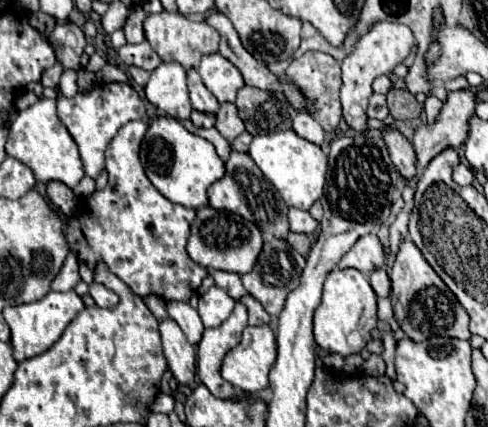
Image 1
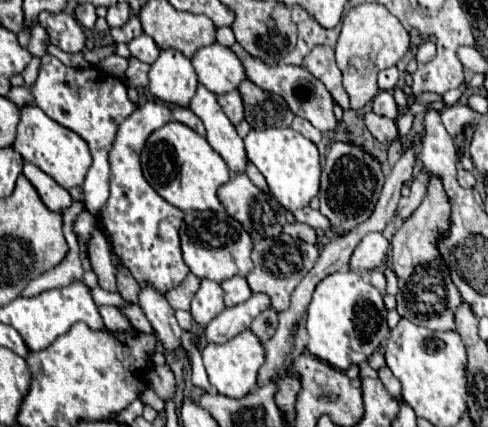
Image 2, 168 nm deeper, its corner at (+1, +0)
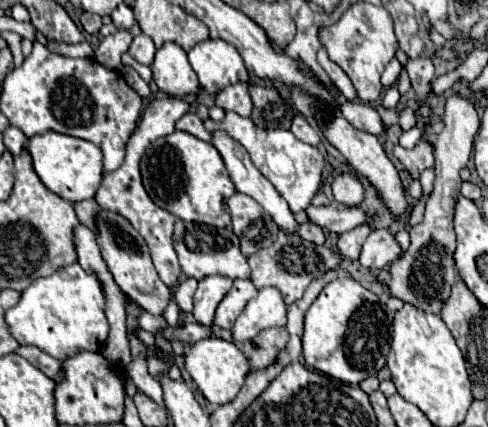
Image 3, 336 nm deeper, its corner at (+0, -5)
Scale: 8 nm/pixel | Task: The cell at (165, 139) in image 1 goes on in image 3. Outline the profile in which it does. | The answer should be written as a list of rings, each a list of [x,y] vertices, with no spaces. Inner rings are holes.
[[[179,130],[161,136],[143,154],[141,176],[149,198],[177,218],[185,222],[211,224],[215,228],[223,228],[231,222],[225,200],[235,194],[235,186],[213,144]]]

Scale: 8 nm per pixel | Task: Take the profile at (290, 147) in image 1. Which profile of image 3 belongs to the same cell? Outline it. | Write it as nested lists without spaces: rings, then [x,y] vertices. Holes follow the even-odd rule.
[[[227,112],[223,122],[213,122],[211,118],[205,120],[205,128],[209,132],[213,132],[215,128],[225,130],[233,140],[243,144],[247,148],[247,152],[251,154],[253,164],[275,186],[275,190],[289,204],[289,210],[293,214],[297,214],[301,210],[307,210],[311,206],[313,196],[319,192],[321,172],[323,172],[323,166],[325,166],[325,158],[315,146],[297,140],[289,130],[263,130],[263,128],[257,128],[251,118],[243,118],[243,116],[235,114],[235,112]]]

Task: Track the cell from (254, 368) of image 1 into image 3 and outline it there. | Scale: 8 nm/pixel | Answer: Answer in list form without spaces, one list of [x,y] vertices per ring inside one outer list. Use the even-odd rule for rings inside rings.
[[[205,338],[205,340],[199,340],[199,344],[193,344],[185,354],[185,368],[191,374],[199,392],[213,406],[223,406],[223,404],[235,400],[241,386],[245,384],[247,374],[251,372],[251,364],[249,364],[245,352],[241,348],[237,348],[233,342],[227,342],[221,338]]]

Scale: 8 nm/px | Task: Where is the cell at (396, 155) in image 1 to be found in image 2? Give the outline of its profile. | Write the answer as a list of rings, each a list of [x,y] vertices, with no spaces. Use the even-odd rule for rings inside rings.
[[[368,111],[362,115],[366,129],[378,139],[378,141],[394,141],[398,137],[396,123],[392,119],[386,119],[382,115],[376,115],[374,111]]]

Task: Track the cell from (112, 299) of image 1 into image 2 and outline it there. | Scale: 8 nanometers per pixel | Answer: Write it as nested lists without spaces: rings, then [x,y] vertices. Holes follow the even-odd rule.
[[[128,305],[128,307],[124,309],[124,313],[126,313],[126,317],[130,319],[130,323],[134,325],[134,329],[144,331],[144,333],[154,333],[154,329],[152,329],[150,321],[146,319],[144,311],[142,311],[138,305]]]

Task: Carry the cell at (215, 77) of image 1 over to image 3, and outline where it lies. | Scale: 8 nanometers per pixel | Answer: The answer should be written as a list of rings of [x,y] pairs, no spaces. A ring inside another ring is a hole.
[[[205,40],[197,44],[189,52],[189,62],[201,88],[209,94],[217,94],[237,82],[249,82],[249,72],[239,52],[223,40]]]

